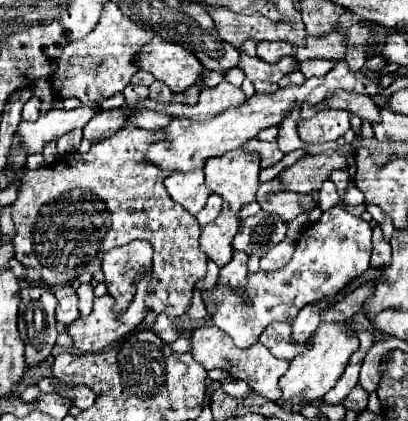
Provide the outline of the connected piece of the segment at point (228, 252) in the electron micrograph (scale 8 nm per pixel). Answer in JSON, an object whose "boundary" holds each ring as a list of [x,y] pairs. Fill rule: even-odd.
{"boundary":[[[224,202],[220,216],[206,224],[200,234],[200,250],[216,262],[218,268],[226,266],[232,260],[232,240],[240,230],[240,218],[232,214],[230,206]]]}

